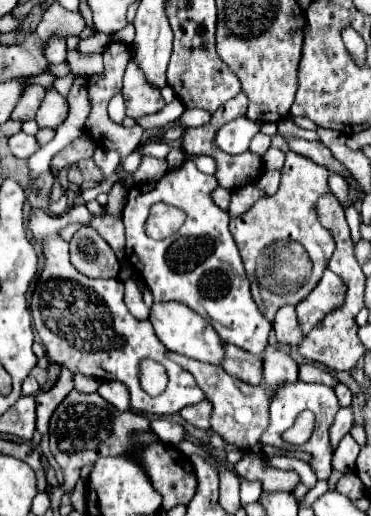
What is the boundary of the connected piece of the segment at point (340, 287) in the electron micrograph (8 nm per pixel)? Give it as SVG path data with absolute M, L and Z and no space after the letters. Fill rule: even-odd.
M325 270L321 282L317 288L303 300L303 304L297 304L297 320L299 326L303 328L303 336L311 332L311 328L331 310L335 310L339 304L343 304L343 294L345 294L345 284L341 278L329 270Z

